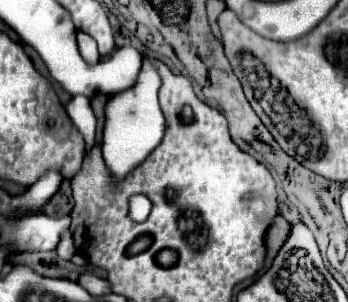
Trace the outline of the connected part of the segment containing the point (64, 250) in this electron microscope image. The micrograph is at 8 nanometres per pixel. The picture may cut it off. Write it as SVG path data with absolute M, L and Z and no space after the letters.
M66 231L62 239L64 239L64 241L60 241L60 245L58 245L56 253L58 253L62 259L70 259L70 257L76 253L74 243L72 243L72 235L70 235L70 231Z

